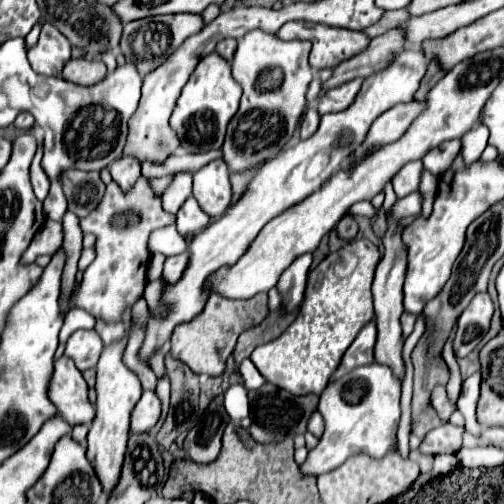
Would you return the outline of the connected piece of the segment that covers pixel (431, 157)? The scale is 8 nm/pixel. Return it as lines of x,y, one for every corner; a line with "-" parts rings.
451,140
451,142
443,142
441,146
433,148
425,158
423,158
423,166
425,170
429,170
435,178
441,178
453,164
453,160
457,158
461,150
461,140

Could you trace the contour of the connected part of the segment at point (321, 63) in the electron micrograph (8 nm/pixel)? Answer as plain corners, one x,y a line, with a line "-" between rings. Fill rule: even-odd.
287,22
275,32
275,36
281,40
311,40
313,50
309,54
309,64
315,70
335,68
343,60
361,54
371,42
365,32
331,28
311,22

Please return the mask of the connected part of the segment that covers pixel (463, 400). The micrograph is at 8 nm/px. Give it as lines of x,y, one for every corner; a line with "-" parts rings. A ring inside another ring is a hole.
475,372
463,382
461,396
457,400
459,412
465,416
465,430
469,430
475,436
481,436
481,426
475,420
475,406
479,400
479,386
481,386
481,372

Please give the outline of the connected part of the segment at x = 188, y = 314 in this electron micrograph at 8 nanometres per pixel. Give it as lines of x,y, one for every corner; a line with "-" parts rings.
409,48
405,52
399,52
395,56
393,64
385,72
377,72
377,74
365,78
361,92
357,94
355,102
347,110
321,116
319,130
311,138
297,142
295,146
283,150
277,158
269,160
257,172
257,176
253,176
253,184
249,184
249,192
245,192
245,196
241,196
241,200
237,200
231,208
227,208
227,212
223,216
213,220
203,232
199,232
193,238
191,262
189,262
183,278
165,288
163,298
165,298
165,302
173,304
171,314
161,320
155,316
149,318
147,338
141,348
141,358
145,362
149,360
149,356
155,348
163,346
171,338
171,332
177,324
189,322
193,316
197,316
203,310
205,300
207,300
207,292
203,290
203,286
205,286
209,272
215,272
217,268
221,268
225,264
237,262
241,258
241,254
245,252
245,248
253,242
257,232
269,220
273,220
275,216
279,216
281,212
285,212
287,208
295,206
297,202
301,202
303,198
313,194
317,188
321,188
341,168
341,160
345,160
345,156
351,156
353,152
357,152
357,148
361,148
361,140
365,140
365,136
377,116
381,116
383,112
393,108
395,104
413,100
413,96
419,88
419,82
425,76
425,70
427,70
427,58
421,50

